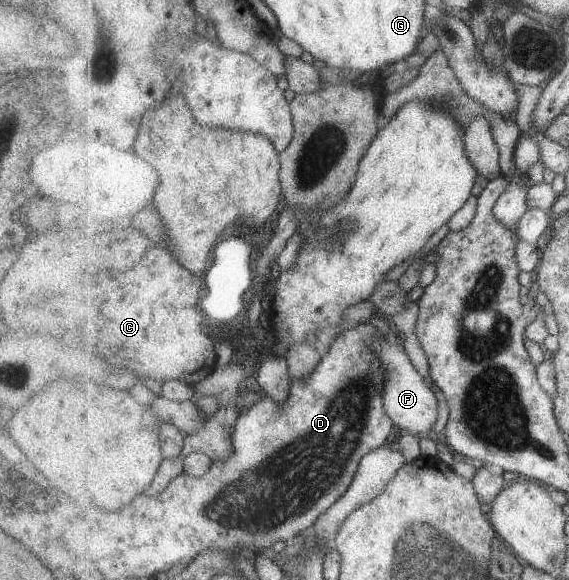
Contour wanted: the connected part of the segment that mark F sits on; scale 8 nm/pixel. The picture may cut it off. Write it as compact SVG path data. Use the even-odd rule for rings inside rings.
M385 335L373 345L378 349L384 368L388 371L386 380L386 393L384 394L384 406L394 423L410 432L420 436L433 435L431 429L435 427L439 419L439 401L433 389L421 377L421 373L413 367L411 359L397 341L390 341Z

